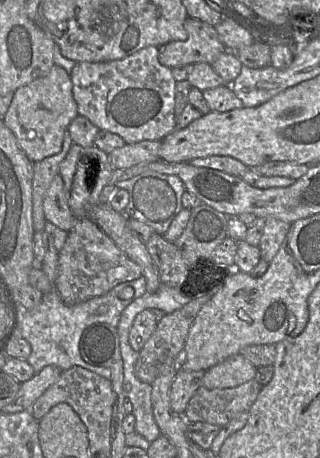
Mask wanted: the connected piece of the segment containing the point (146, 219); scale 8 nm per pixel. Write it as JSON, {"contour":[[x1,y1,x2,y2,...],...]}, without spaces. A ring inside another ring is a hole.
{"contour":[[146,171,126,181,120,181,116,186,126,190,130,195,129,204,124,210,126,216,145,223,161,236,168,231,172,221,184,208,182,195,186,188,183,181,176,175]]}

